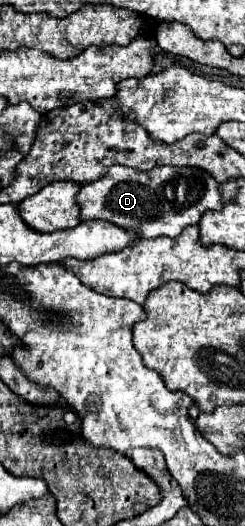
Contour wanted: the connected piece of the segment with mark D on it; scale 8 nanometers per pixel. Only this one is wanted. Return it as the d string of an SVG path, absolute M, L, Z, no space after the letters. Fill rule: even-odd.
M113 165L105 177L79 189L79 221L109 221L145 239L159 235L177 237L187 225L197 225L205 211L223 209L219 187L219 181L197 167L155 167L151 171L139 171Z

